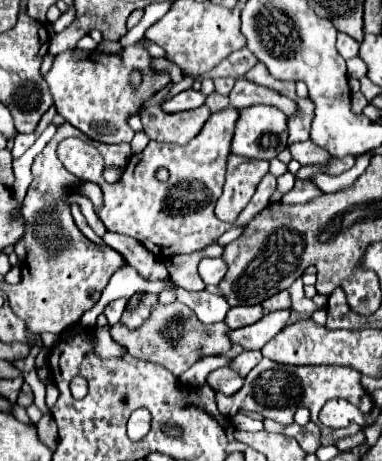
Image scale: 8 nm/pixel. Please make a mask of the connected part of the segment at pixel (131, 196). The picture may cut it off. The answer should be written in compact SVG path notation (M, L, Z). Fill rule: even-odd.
M234 108L214 112L202 132L186 146L150 142L140 154L130 158L120 182L110 184L106 180L98 180L104 194L104 206L96 216L102 220L106 230L136 238L160 260L176 254L190 254L214 244L232 226L214 216L214 204L222 194L230 140L238 116L240 112ZM162 166L170 172L166 182L160 182L154 176Z

